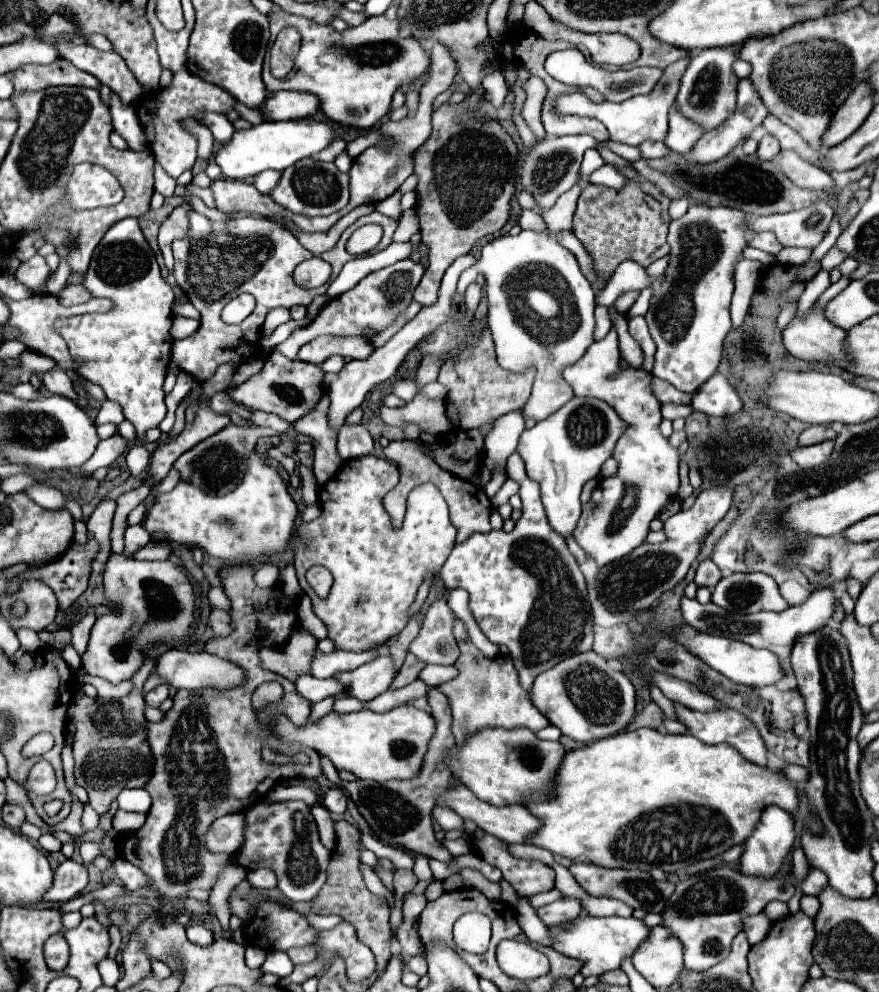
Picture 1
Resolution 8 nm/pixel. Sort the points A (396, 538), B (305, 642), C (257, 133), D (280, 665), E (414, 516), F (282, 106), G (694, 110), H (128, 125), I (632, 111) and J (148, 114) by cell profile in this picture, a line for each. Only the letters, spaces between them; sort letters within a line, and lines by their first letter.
A E
B D
C
F
G
H
I
J

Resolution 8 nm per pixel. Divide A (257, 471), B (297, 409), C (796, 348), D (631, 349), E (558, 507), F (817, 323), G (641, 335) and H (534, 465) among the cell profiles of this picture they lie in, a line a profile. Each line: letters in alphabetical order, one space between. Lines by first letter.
A
B
C F
D
E H
G

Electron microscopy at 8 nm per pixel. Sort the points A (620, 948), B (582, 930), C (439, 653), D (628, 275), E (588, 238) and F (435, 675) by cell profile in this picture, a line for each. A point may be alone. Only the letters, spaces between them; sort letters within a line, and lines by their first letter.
A B
C
D
E
F

